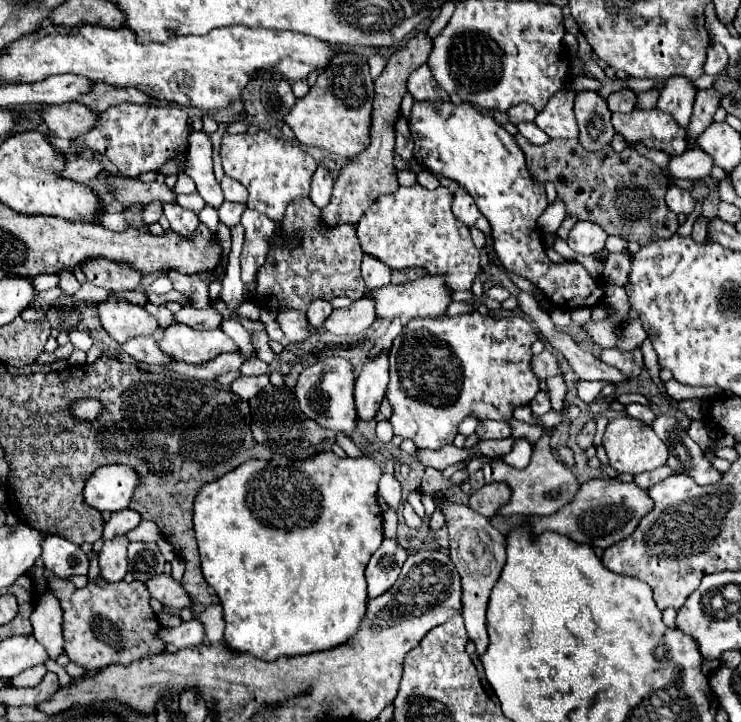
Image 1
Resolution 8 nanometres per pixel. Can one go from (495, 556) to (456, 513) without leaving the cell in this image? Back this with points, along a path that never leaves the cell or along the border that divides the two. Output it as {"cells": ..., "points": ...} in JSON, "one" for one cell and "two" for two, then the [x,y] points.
{"cells":"one","points":[[480,530],[464,513]]}

